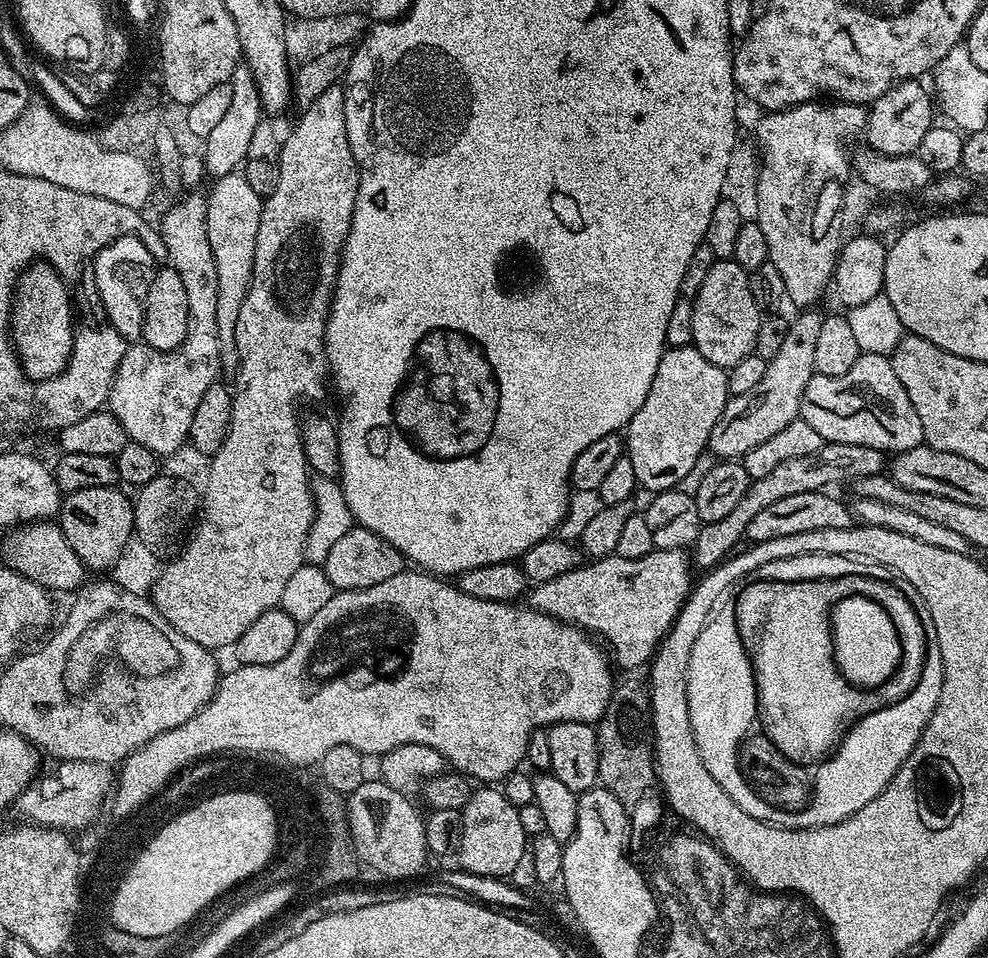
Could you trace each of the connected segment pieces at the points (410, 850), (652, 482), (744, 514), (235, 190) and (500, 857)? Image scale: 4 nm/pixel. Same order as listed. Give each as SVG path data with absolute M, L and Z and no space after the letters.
M368 778L346 800L348 832L353 849L364 864L366 862L388 876L416 876L426 868L429 850L424 818L416 813L408 798L381 779Z
M691 346L665 350L658 362L658 374L654 374L654 382L650 382L650 394L646 394L646 402L638 406L638 414L634 414L626 429L626 455L634 466L637 485L643 491L645 488L648 494L671 492L680 485L682 477L694 467L694 462L705 455L710 430L714 430L714 422L722 418L728 399L730 393L725 369L714 366L714 362L706 362L706 358Z
M825 443L818 454L806 454L806 458L790 458L770 470L770 474L753 480L751 486L742 494L738 506L718 522L701 524L696 543L690 549L690 559L697 569L707 570L721 564L733 555L736 543L745 539L750 521L774 502L793 494L806 494L827 489L827 484L836 484L839 480L855 482L858 478L881 475L886 468L886 454L874 446L854 446L853 444Z
M237 170L221 176L214 184L216 185L207 193L206 226L210 234L210 254L214 254L214 270L218 276L217 308L222 364L225 369L232 370L238 363L232 331L238 322L242 298L246 298L250 286L254 270L254 238L258 234L258 222L264 206L262 196L250 186L243 171Z
M477 787L459 814L461 830L458 855L460 854L459 867L463 871L472 875L508 878L523 860L525 863L526 845L530 837L522 830L518 808L507 801L499 787Z

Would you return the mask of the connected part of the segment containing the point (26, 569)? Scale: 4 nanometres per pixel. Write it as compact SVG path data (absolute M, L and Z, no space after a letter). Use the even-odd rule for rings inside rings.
M51 519L37 520L35 524L22 524L19 528L11 529L3 537L3 563L22 574L30 582L38 582L38 586L48 589L49 593L68 592L72 594L85 583L86 569L83 562L74 554L70 542L62 534L59 523Z

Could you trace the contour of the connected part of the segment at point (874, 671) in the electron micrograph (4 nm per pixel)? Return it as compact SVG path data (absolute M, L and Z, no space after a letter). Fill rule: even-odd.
M861 596L846 598L832 609L831 623L834 641L832 653L836 659L836 665L840 667L840 673L851 684L855 684L857 688L876 688L895 674L900 664L900 635L896 632L896 624L890 618L890 614L886 614L886 610L878 606L878 602Z

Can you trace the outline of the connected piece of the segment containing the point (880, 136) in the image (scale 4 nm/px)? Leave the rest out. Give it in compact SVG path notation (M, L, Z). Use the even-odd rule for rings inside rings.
M919 79L900 80L893 88L886 90L886 94L882 94L882 98L875 100L867 109L866 133L868 132L868 140L866 142L874 151L887 156L911 156L918 152L920 143L929 139L928 131L932 128L932 102L934 104L934 96L928 84L926 86L920 83L924 82Z

